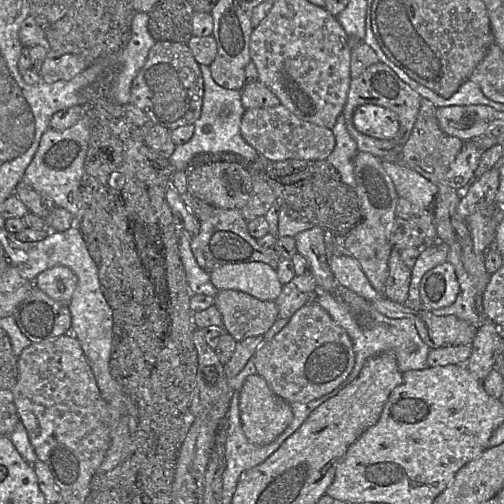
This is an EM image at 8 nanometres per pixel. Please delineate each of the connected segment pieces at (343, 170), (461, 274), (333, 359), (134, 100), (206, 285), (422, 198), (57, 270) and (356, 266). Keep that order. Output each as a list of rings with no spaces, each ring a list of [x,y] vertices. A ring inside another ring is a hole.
[[[342,114],[331,130],[335,136],[336,144],[326,160],[338,170],[345,184],[355,188],[354,158],[359,150],[347,130]]]
[[[458,243],[450,246],[448,260],[455,268],[459,282],[459,293],[456,300],[450,306],[436,309],[431,312],[436,316],[456,316],[470,324],[479,326],[484,320],[482,315],[477,311],[478,290],[473,281],[473,277],[465,270],[461,258],[461,247]]]
[[[308,302],[298,309],[273,338],[261,343],[252,359],[256,374],[289,404],[307,403],[332,392],[346,380],[355,365],[355,353],[348,333],[317,302]]]
[[[156,41],[132,82],[130,102],[140,108],[150,121],[168,130],[194,124],[201,115],[204,96],[199,66],[188,43]]]
[[[179,230],[179,252],[186,273],[188,289],[192,295],[215,296],[219,290],[212,284],[210,274],[198,265],[190,248],[191,237],[189,232]]]
[[[402,160],[383,161],[383,168],[390,176],[399,197],[418,207],[432,208],[438,187],[430,180],[406,166]]]
[[[54,266],[37,275],[34,285],[53,300],[68,303],[75,291],[77,278],[65,266]]]
[[[331,253],[329,258],[331,271],[338,283],[368,301],[384,297],[373,288],[359,262],[348,253]]]

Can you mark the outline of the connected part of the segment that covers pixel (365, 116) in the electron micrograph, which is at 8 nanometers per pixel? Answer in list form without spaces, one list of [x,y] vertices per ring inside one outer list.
[[[374,104],[359,106],[354,112],[353,122],[361,133],[382,140],[394,138],[399,131],[396,114]]]

